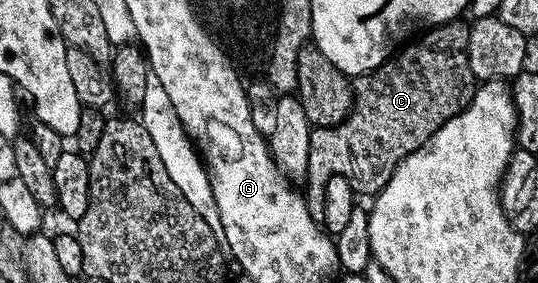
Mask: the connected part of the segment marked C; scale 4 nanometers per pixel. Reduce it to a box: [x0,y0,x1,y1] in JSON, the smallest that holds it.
[304,18,476,223]

